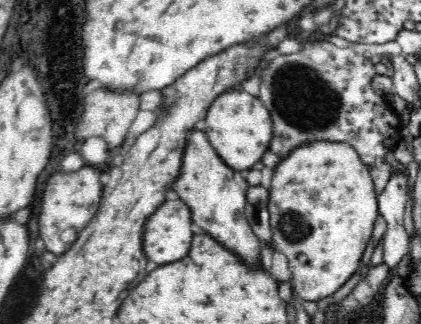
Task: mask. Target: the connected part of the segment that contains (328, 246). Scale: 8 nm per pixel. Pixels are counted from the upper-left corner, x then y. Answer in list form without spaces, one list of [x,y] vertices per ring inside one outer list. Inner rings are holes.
[[[314,141],[280,161],[269,189],[269,222],[275,249],[289,259],[292,291],[302,302],[332,297],[358,265],[373,235],[379,208],[368,167],[346,143]]]

